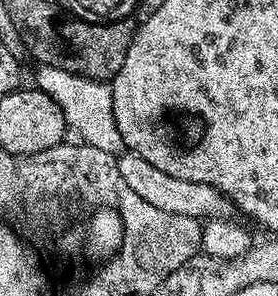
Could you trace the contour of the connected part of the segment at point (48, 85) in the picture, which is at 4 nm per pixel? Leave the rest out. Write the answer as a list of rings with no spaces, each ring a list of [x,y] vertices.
[[[38,65],[36,69],[36,89],[47,92],[47,96],[51,96],[51,100],[55,100],[55,104],[59,104],[59,108],[65,117],[65,125],[80,131],[86,146],[103,148],[103,152],[114,156],[120,155],[123,147],[119,128],[115,124],[112,85],[109,82],[84,78],[54,66]]]

